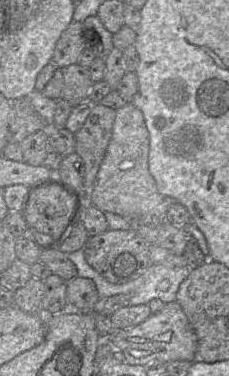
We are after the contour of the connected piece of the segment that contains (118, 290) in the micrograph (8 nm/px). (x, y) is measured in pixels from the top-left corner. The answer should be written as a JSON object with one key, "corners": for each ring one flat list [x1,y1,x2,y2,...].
{"corners":[[83,249,67,254,68,258,75,264,79,277,91,279,97,288,101,299,113,295,125,294,129,296,129,305,148,304,153,299,160,299,165,304,176,301,177,292,180,284,190,273,190,267,169,267,162,264,152,264,150,268,139,278,125,284,113,284,107,281,89,264,87,264]]}

